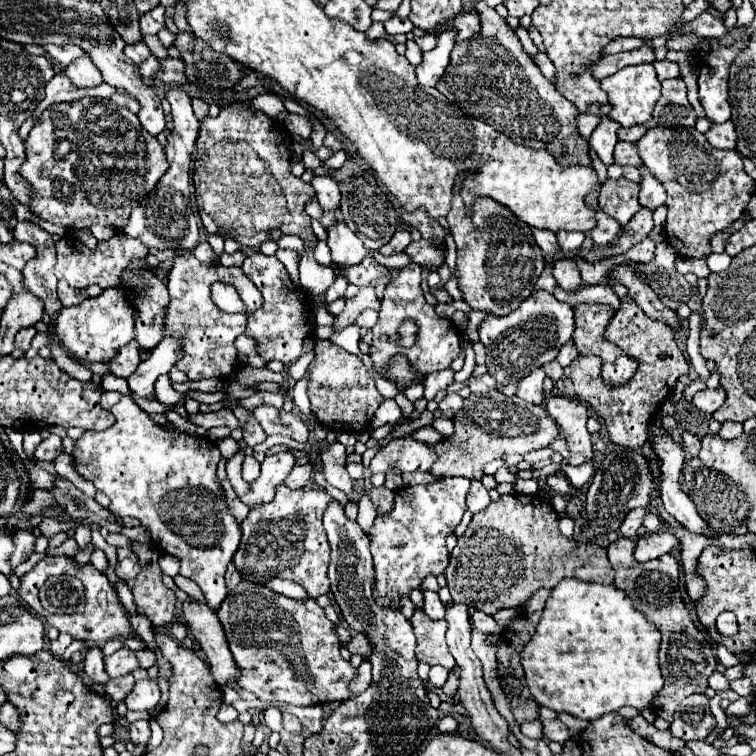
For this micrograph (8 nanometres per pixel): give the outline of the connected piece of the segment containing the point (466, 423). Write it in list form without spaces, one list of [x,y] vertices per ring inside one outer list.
[[[498,390],[488,392],[488,396],[470,394],[464,400],[462,412],[456,412],[454,416],[454,434],[438,444],[428,444],[438,456],[430,474],[436,478],[466,476],[470,480],[482,480],[482,470],[488,462],[508,454],[526,454],[546,448],[554,438],[558,438],[558,426],[546,414],[544,404],[532,404],[524,400],[518,402],[518,398],[508,398]]]

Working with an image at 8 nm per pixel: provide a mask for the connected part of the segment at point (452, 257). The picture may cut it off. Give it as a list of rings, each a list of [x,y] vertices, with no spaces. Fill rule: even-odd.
[[[446,231],[445,239],[447,245],[447,254],[445,258],[445,263],[448,265],[451,274],[453,275],[456,268],[456,261],[457,261],[456,244],[454,242],[452,235],[448,231]]]

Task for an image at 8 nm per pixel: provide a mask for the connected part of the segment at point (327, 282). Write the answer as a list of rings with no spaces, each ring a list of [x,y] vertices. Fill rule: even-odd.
[[[304,250],[304,256],[300,260],[300,284],[302,288],[308,292],[308,294],[320,294],[320,300],[322,296],[326,294],[326,290],[332,286],[332,282],[336,280],[336,274],[334,274],[334,268],[332,266],[322,266],[314,260],[312,256],[312,250]]]

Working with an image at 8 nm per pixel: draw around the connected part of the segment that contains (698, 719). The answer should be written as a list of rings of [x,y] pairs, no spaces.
[[[704,694],[688,696],[674,712],[670,732],[682,740],[706,740],[716,728],[716,720],[710,712],[708,698]]]

